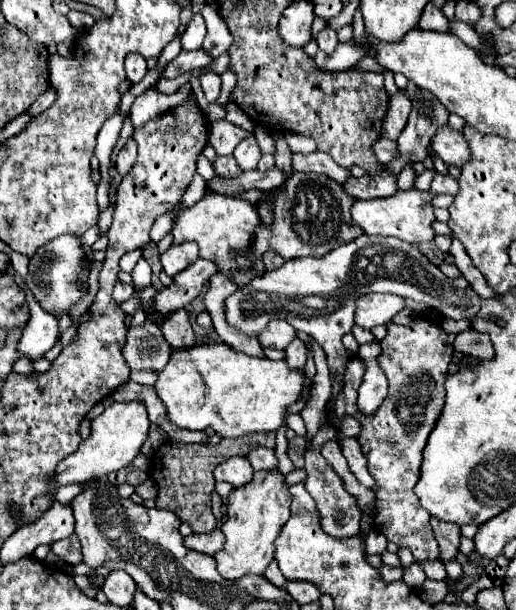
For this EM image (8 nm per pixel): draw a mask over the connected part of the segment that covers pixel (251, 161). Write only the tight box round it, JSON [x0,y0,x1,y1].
[233,135,261,171]

